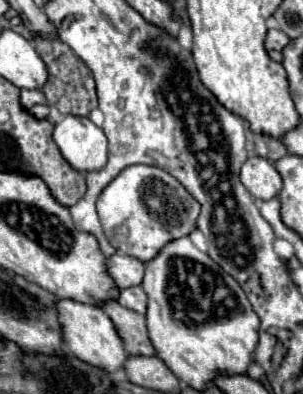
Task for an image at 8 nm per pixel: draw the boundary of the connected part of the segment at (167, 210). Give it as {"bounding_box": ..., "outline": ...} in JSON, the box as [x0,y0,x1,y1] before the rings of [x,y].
{"bounding_box":[97,165,199,263],"outline":[[[131,165],[99,193],[97,213],[109,243],[117,251],[147,263],[167,241],[191,233],[199,203],[167,171],[153,165]]]}

